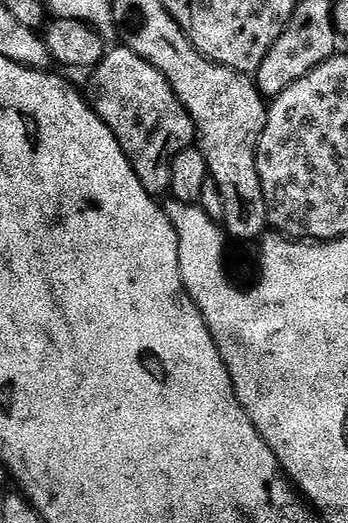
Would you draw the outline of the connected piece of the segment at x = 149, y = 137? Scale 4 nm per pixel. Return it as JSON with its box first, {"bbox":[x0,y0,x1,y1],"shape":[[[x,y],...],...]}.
{"bbox":[87,45,196,197],"shape":[[[116,45],[113,51],[111,48],[91,75],[92,84],[89,85],[87,94],[96,115],[107,125],[110,133],[114,133],[118,145],[122,145],[122,153],[126,153],[126,161],[130,161],[138,181],[142,181],[142,189],[154,197],[160,197],[163,191],[165,194],[170,188],[174,157],[196,143],[196,126],[190,113],[186,113],[182,101],[178,101],[174,89],[170,89],[170,81],[166,81],[166,77],[162,77],[162,73],[158,73],[150,61],[142,61],[138,53],[123,45]]]}

